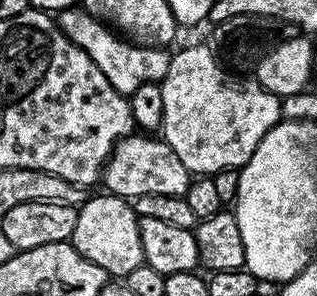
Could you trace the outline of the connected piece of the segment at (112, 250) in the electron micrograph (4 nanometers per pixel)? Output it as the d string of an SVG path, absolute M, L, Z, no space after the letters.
M109 194L101 195L91 195L86 203L78 208L76 230L72 230L69 243L73 244L77 252L84 254L84 258L88 258L88 262L96 262L96 266L100 266L100 270L104 270L107 277L124 278L128 274L132 274L132 270L136 270L136 266L140 266L144 262L144 246L140 244L139 217L134 213L133 203L129 199Z

